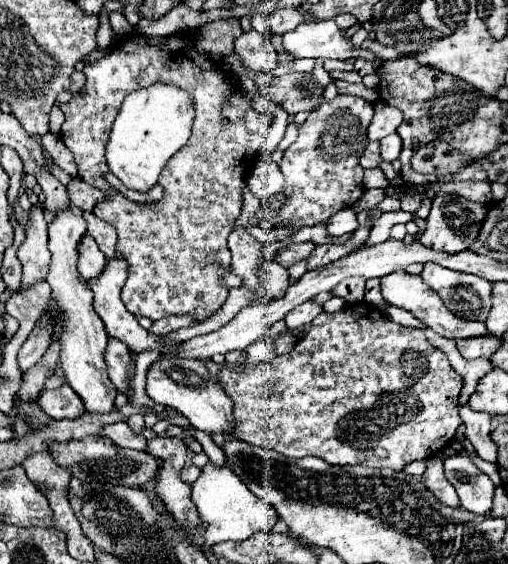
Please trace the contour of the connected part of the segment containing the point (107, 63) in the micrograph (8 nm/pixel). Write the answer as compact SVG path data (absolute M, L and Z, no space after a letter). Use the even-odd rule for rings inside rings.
M220 19L204 25L200 29L200 39L194 39L194 35L168 35L168 37L126 37L120 43L116 43L110 51L110 55L90 63L84 69L86 75L86 95L74 97L70 103L60 105L64 111L64 123L60 131L60 139L70 147L74 153L78 175L110 193L108 201L102 201L94 207L94 215L102 221L110 223L118 231L118 243L116 251L124 255L128 263L128 279L122 289L122 301L130 313L136 317L148 317L150 321L168 317L168 315L190 315L196 323L208 319L212 313L216 313L226 297L228 289L222 285L222 275L230 271L230 249L226 245L228 233L234 229L234 221L240 217L242 211L242 187L246 183L248 167L251 160L262 149L266 129L272 123L272 115L260 113L256 109L248 111L246 117L238 123L222 125L222 105L232 93L232 85L228 77L216 69L216 61L224 55L230 55L234 51L234 39L242 35L240 21L238 19ZM156 81L172 83L176 87L186 89L196 103L196 119L192 137L186 147L182 147L164 167L160 175L160 185L164 187L164 197L154 205L140 205L132 203L126 197L122 197L106 179L102 179L104 173L108 173L108 165L104 159L106 143L110 127L116 119L116 113L122 105L122 99L136 91L144 89Z

